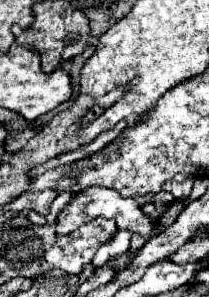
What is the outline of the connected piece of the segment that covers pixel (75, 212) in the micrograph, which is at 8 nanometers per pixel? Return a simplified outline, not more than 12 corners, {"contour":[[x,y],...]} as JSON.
{"contour":[[103,187],[79,191],[57,215],[57,233],[105,217],[149,237],[153,223],[135,199]]}

